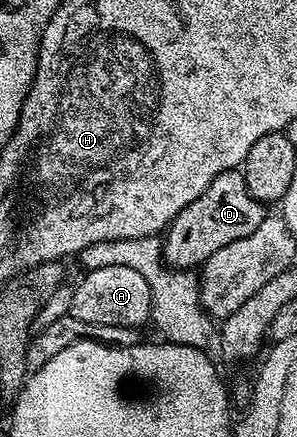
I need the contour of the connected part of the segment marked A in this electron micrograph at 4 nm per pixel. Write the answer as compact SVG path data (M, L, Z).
M105 265L84 274L79 284L74 284L71 293L71 314L77 321L85 321L89 325L121 325L122 327L144 326L151 318L151 290L149 281L137 273L137 269L129 269L129 265Z

